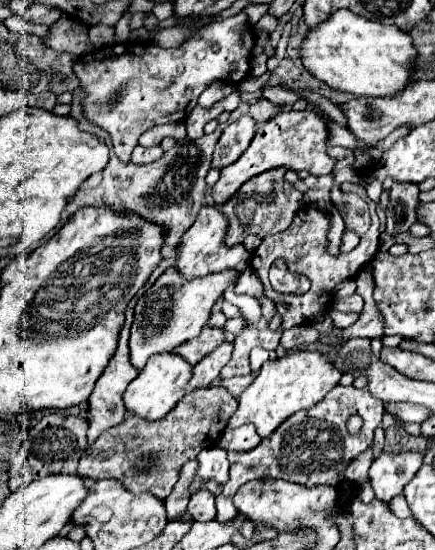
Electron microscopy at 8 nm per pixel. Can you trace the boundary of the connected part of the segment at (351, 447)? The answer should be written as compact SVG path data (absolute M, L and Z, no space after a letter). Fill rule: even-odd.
M334 386L326 398L318 402L318 406L302 410L302 428L278 428L270 438L266 438L266 442L260 442L248 452L228 452L230 480L218 496L218 522L226 524L238 516L232 498L242 484L256 478L284 478L302 486L336 486L340 490L340 498L334 508L338 516L350 518L346 508L350 506L354 494L350 492L350 482L344 480L340 472L344 472L358 454L372 446L374 428L382 422L382 414L384 402L372 398L366 388L358 390L354 386ZM350 416L360 416L364 420L360 434L348 434L346 422Z

